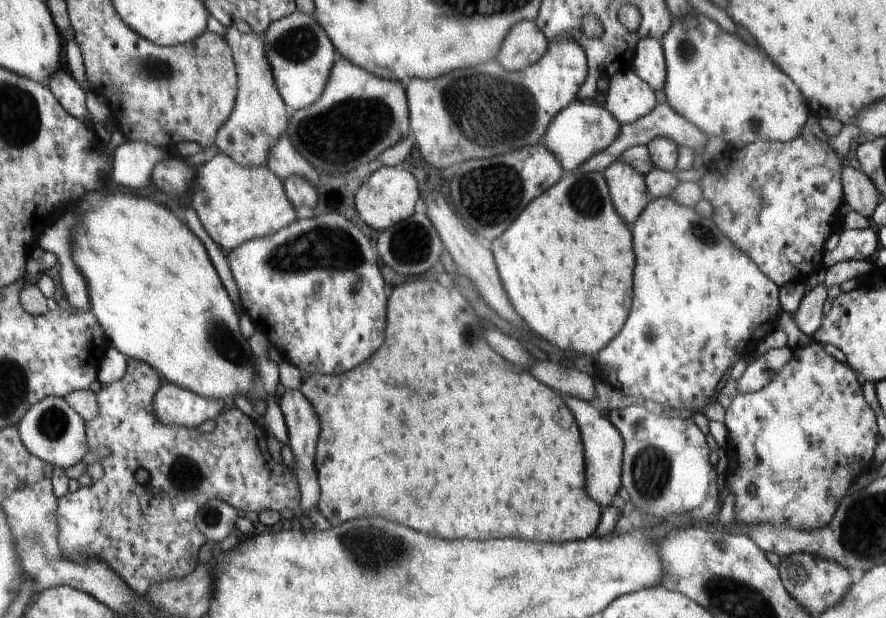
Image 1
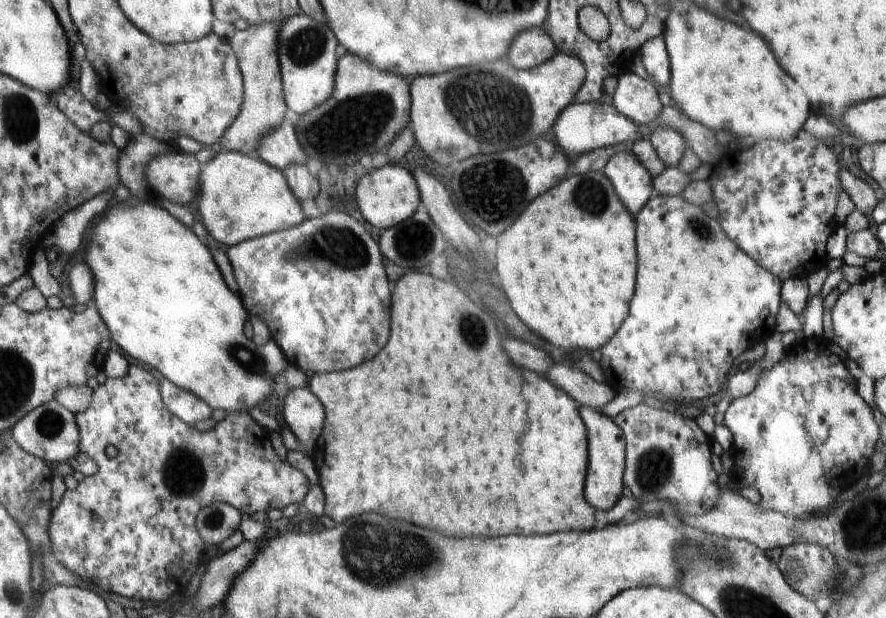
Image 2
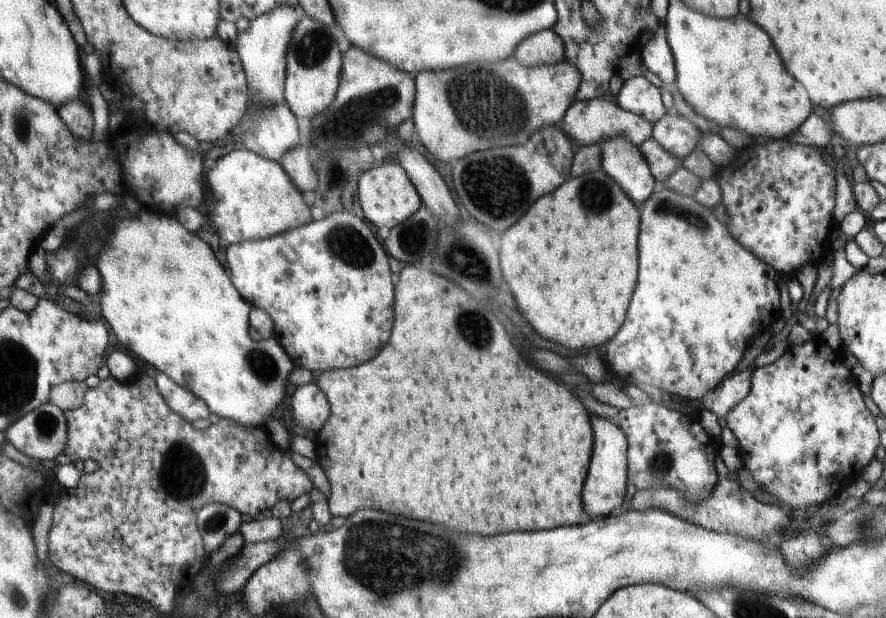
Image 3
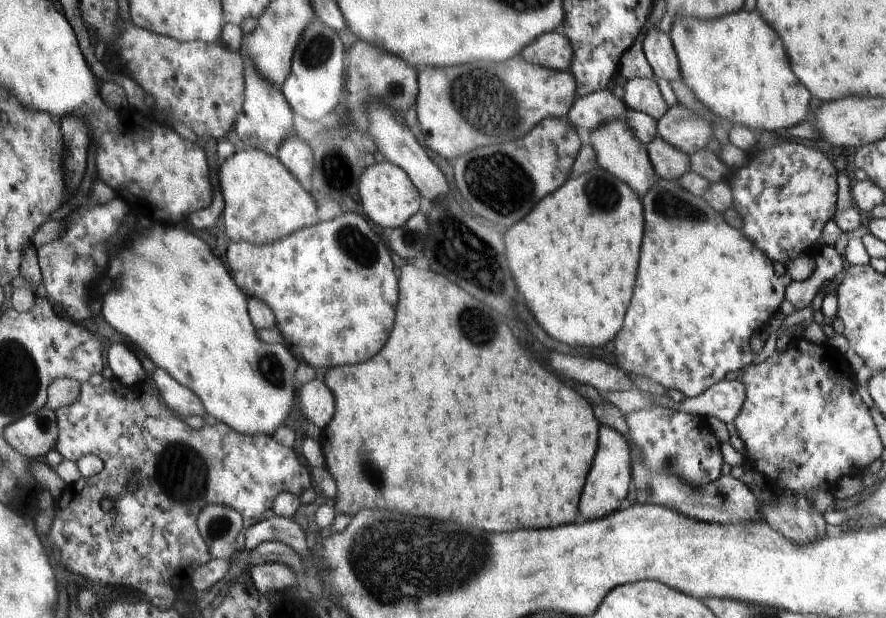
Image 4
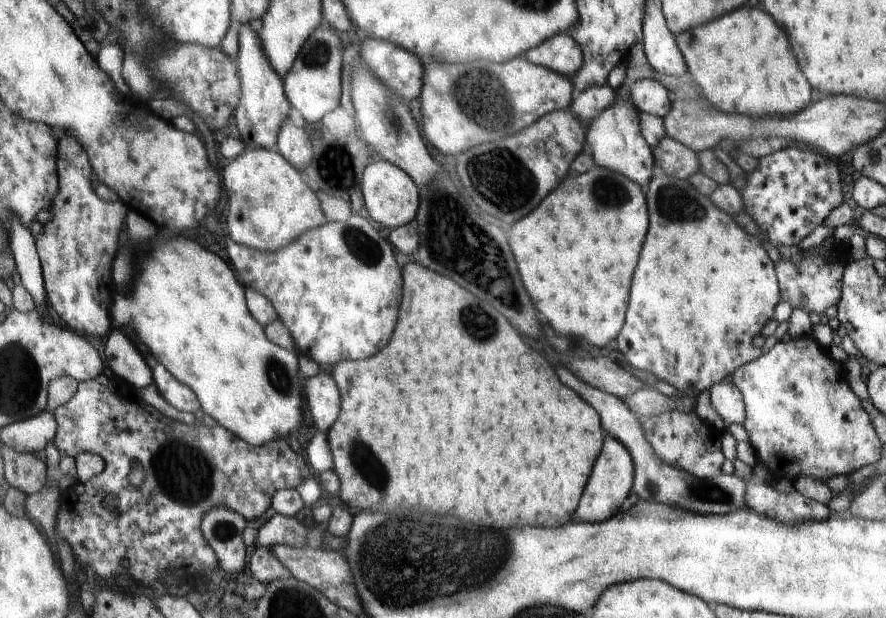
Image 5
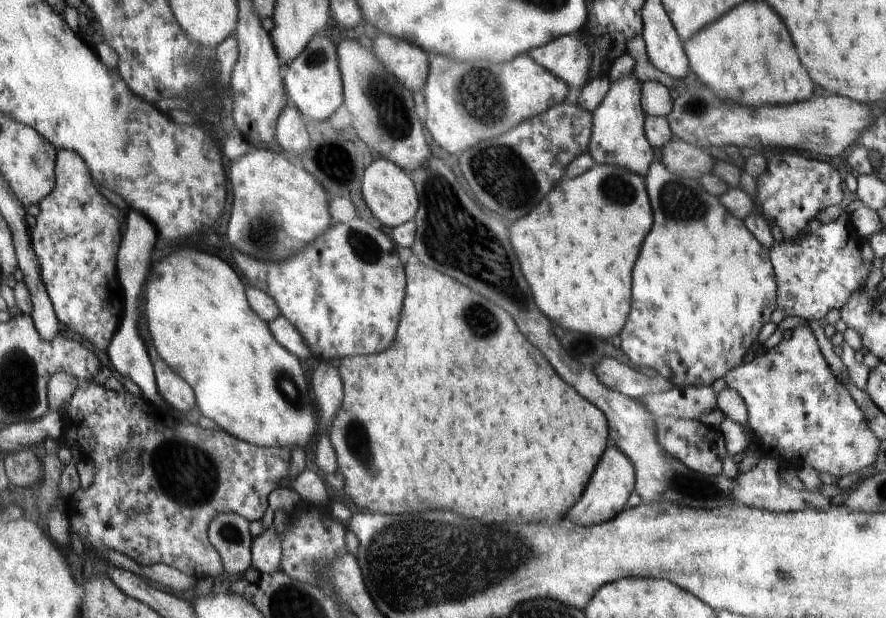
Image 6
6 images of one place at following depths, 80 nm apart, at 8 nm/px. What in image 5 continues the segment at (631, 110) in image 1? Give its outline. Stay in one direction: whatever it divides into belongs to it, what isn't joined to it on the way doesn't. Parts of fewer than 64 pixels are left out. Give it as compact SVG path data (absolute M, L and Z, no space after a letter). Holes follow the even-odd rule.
M644 77L634 81L630 89L630 98L642 113L664 118L670 110L670 100L666 88L656 79Z

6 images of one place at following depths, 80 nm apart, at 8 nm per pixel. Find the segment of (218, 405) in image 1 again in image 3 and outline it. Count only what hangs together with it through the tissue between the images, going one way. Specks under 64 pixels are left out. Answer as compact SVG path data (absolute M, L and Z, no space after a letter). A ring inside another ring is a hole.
M159 373L155 381L158 383L160 394L167 401L176 414L189 423L198 420L198 418L208 418L210 416L210 407L197 395L193 395L189 389L181 387L179 383L174 382L168 375Z

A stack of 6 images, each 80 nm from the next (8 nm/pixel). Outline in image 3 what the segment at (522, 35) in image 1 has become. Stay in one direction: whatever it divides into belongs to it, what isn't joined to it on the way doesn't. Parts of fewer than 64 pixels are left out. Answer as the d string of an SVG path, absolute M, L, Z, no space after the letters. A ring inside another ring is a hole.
M544 29L520 42L513 57L525 67L556 65L566 59L564 52L563 40L552 29Z

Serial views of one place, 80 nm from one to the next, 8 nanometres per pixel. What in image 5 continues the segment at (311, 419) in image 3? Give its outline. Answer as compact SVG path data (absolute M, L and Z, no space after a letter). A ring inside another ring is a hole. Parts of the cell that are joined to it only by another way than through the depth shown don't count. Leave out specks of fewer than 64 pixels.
M324 372L306 378L308 381L308 408L320 433L327 433L338 420L340 390L334 378Z

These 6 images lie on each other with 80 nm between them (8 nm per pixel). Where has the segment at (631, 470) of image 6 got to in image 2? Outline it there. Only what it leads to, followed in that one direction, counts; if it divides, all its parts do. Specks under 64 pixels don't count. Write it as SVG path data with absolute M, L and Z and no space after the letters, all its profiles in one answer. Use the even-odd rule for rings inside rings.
M579 405L580 414L584 414L584 422L588 422L588 438L592 438L592 446L588 446L588 450L592 450L592 470L588 470L588 502L595 510L611 509L622 490L624 490L624 482L622 482L622 474L624 470L624 448L627 448L627 442L624 442L623 430L610 417L605 415L601 410L594 410L590 407Z

